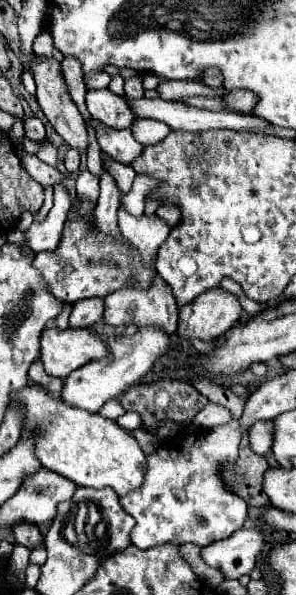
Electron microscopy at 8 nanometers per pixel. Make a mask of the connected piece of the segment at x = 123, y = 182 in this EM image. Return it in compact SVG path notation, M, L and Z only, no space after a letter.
M102 153L102 159L106 159L104 163L108 163L108 165L104 165L104 167L108 169L108 173L112 173L112 177L116 179L120 191L128 193L128 191L132 189L132 181L134 181L134 177L136 177L134 169L128 167L128 165L122 165L122 163L118 163L118 161L112 161L112 157L108 157L106 153Z

